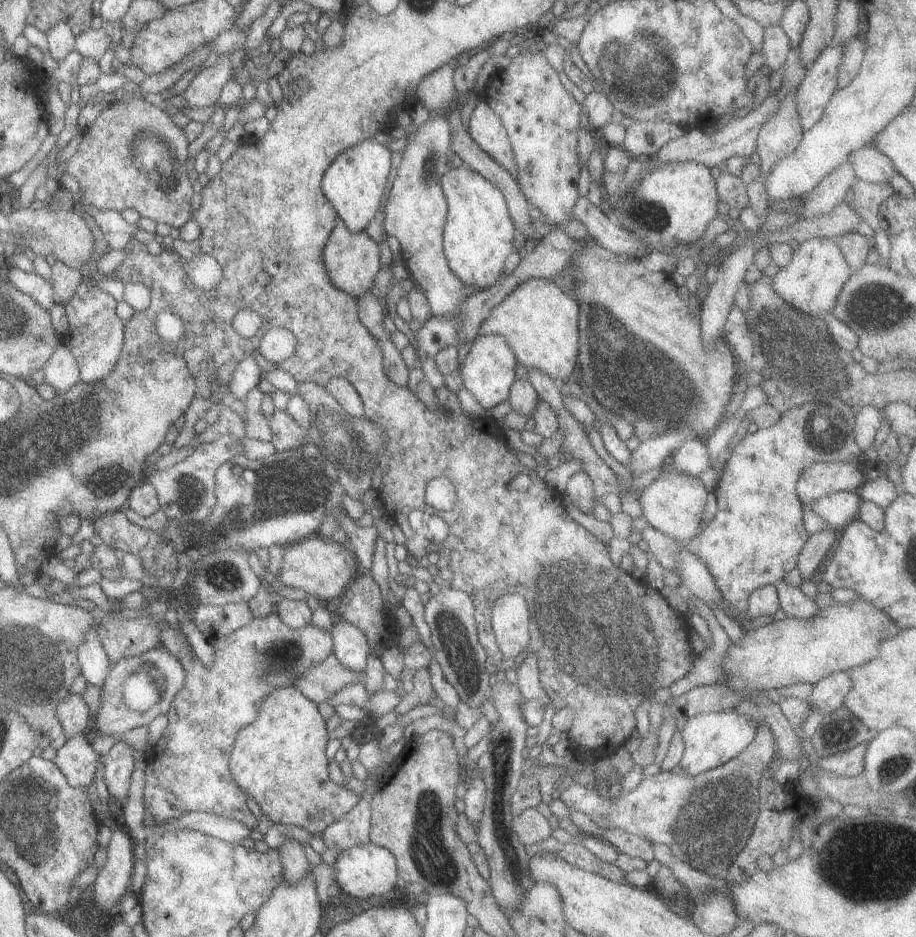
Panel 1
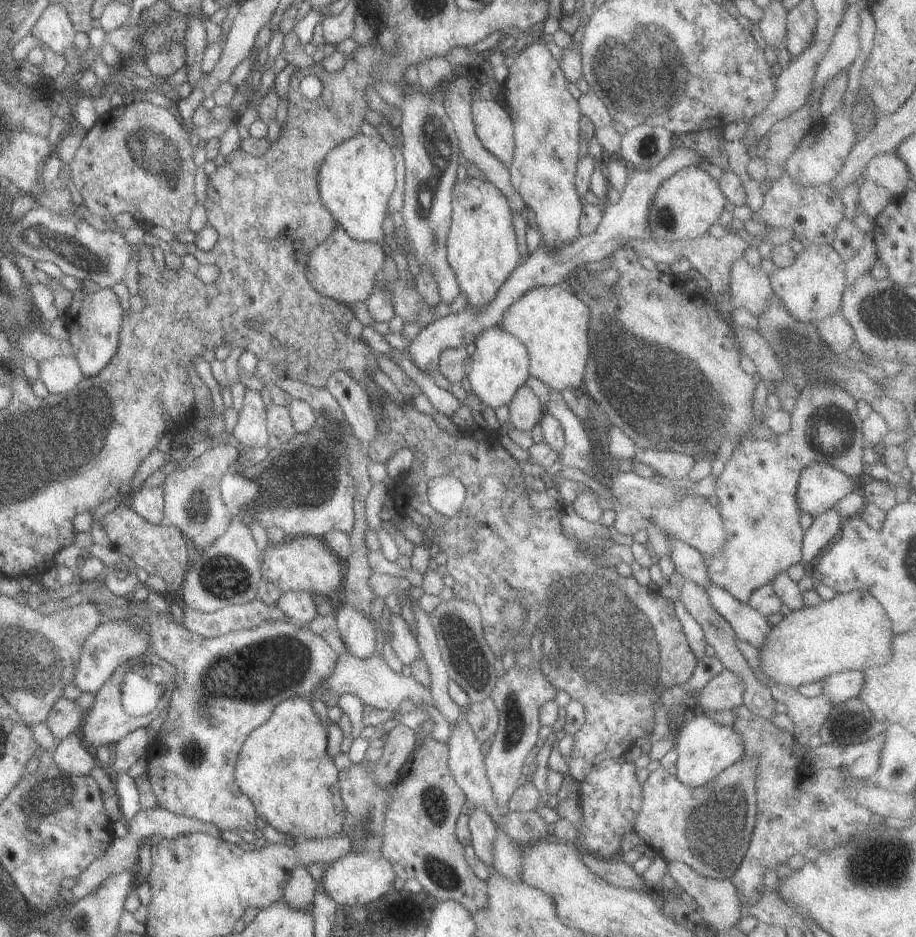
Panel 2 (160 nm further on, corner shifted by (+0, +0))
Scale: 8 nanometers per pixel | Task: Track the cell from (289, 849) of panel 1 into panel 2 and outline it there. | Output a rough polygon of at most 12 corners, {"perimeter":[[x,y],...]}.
{"perimeter":[[295,866],[280,901],[296,911],[312,905],[315,883]]}

